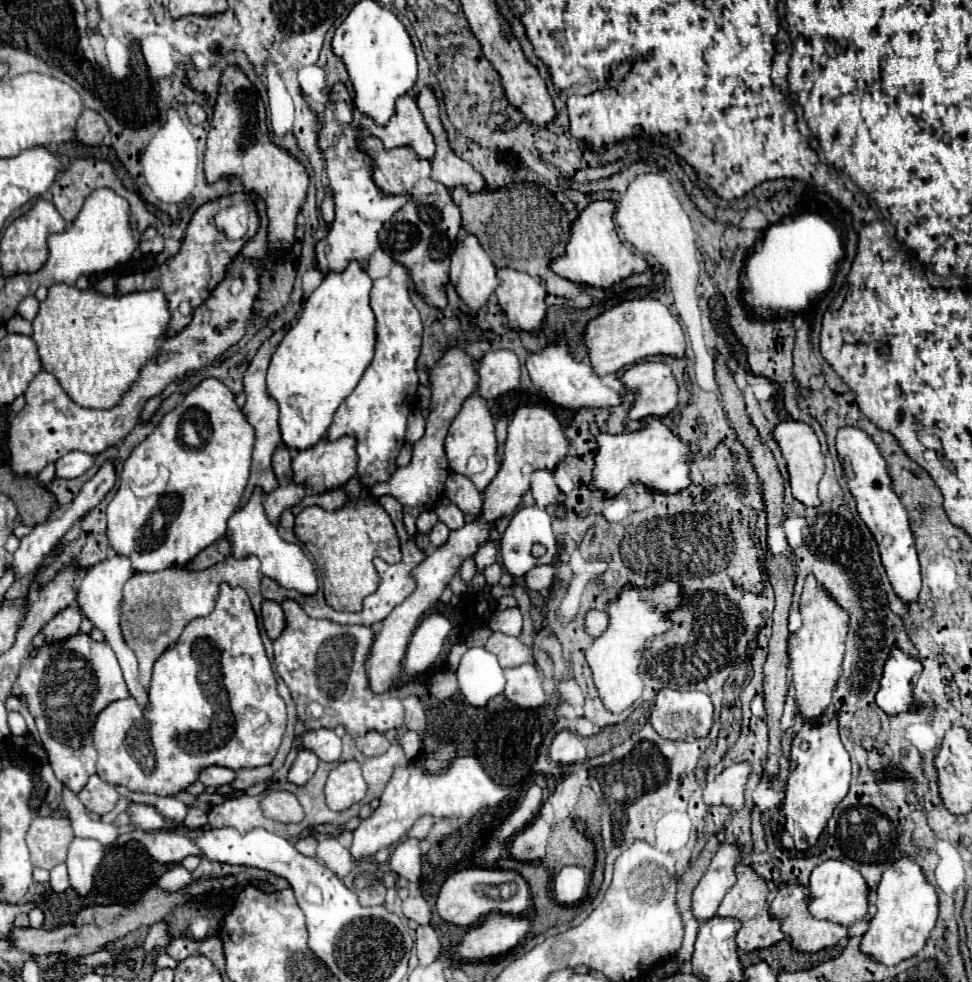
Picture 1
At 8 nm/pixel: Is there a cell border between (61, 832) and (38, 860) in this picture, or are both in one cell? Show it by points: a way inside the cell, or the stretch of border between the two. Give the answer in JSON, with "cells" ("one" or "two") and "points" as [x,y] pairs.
{"cells":"one","points":[[53,851]]}

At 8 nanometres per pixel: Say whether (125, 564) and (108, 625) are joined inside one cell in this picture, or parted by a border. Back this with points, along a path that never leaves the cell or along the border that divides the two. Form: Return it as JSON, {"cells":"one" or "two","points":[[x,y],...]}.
{"cells":"one","points":[[107,595]]}

